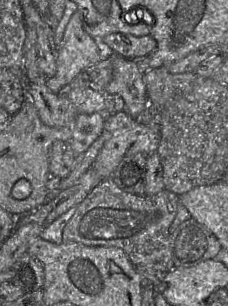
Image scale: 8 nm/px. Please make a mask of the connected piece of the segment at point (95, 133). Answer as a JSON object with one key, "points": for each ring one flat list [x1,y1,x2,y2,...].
{"points":[[82,113,77,116,70,140,76,156,85,152,102,134,106,116,106,113]]}

